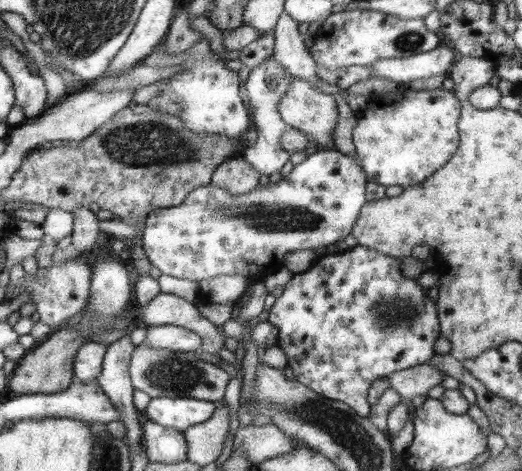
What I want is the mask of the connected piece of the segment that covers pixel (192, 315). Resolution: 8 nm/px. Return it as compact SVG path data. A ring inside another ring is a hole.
M160 293L146 307L140 307L137 323L149 326L182 326L202 338L199 352L218 354L224 346L224 336L216 325L202 317L197 304L174 294Z

